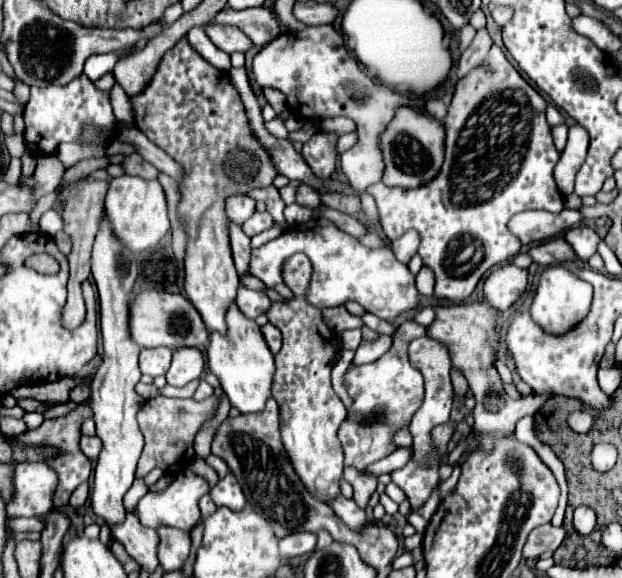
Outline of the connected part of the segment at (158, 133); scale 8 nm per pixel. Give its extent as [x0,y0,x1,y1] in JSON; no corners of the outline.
[132,35,276,335]

